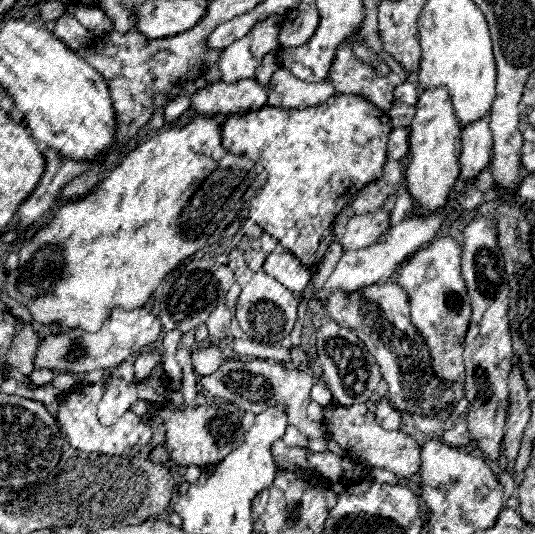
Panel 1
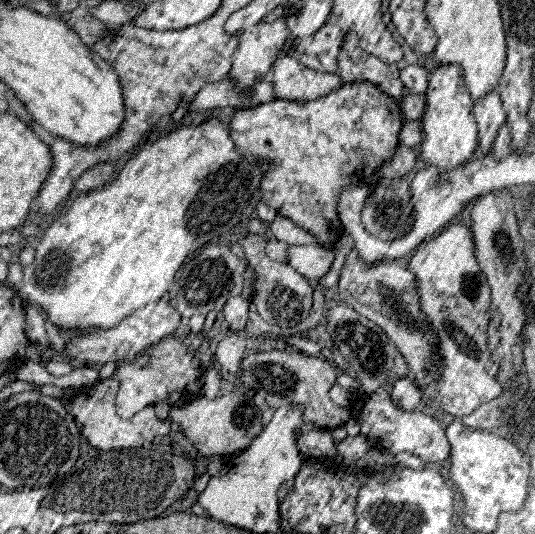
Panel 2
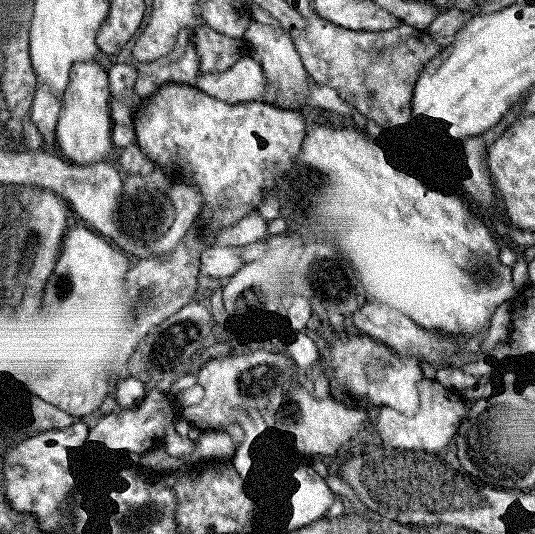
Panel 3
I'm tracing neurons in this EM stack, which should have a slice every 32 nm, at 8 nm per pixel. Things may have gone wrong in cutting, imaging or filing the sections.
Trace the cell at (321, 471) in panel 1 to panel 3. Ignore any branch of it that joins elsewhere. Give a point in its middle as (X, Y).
(179, 447)

